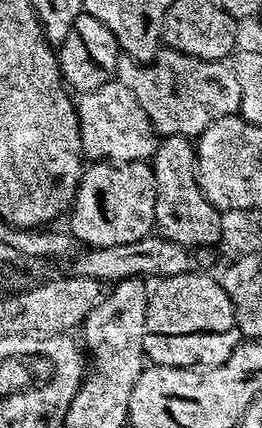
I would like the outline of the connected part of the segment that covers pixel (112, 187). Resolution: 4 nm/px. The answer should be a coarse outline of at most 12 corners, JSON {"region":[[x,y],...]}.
{"region":[[90,163],[69,232],[81,246],[155,228],[152,163]]}

